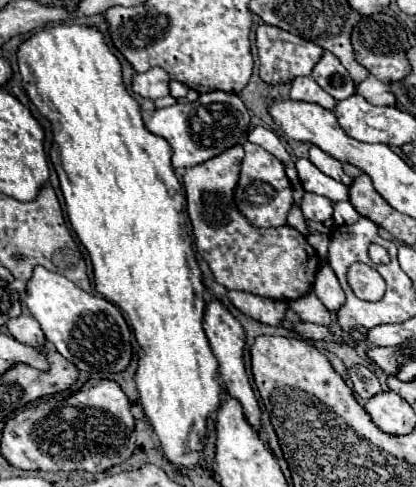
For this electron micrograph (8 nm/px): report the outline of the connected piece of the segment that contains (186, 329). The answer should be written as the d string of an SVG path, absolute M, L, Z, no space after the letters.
M53 25L53 27L39 29L19 45L17 63L19 63L19 73L21 73L21 81L23 81L23 89L25 89L27 97L39 109L39 113L45 119L51 121L53 143L51 143L51 149L49 149L49 157L51 157L51 163L53 163L53 167L57 171L57 177L59 177L59 185L61 185L61 191L63 191L63 197L65 197L65 209L67 209L67 217L71 221L71 227L77 233L83 247L89 251L93 273L95 273L95 287L105 299L109 299L109 303L117 305L127 315L129 325L133 327L135 339L137 339L139 347L143 349L143 357L139 359L139 369L137 369L137 375L135 375L143 411L145 411L147 419L151 421L151 425L153 425L153 429L155 429L155 433L157 433L157 437L163 445L165 457L173 465L193 467L193 465L199 463L197 451L203 449L203 439L205 439L205 429L207 429L205 419L209 415L213 415L217 411L219 403L221 403L221 385L217 381L219 379L217 377L217 359L211 353L211 347L209 347L205 331L203 331L205 285L203 285L201 271L199 271L199 265L195 261L195 253L191 249L191 237L187 233L185 219L183 219L185 197L183 197L183 187L181 187L181 183L175 177L173 167L171 167L171 147L163 137L147 131L147 127L141 119L139 103L127 93L127 89L123 85L121 63L119 63L117 55L111 53L109 45L105 43L105 35L97 27L93 27L93 25Z

